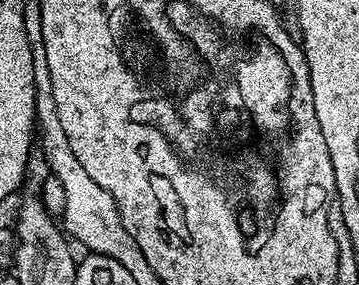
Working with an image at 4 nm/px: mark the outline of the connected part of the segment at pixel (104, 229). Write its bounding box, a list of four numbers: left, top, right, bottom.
[40,115,140,267]

